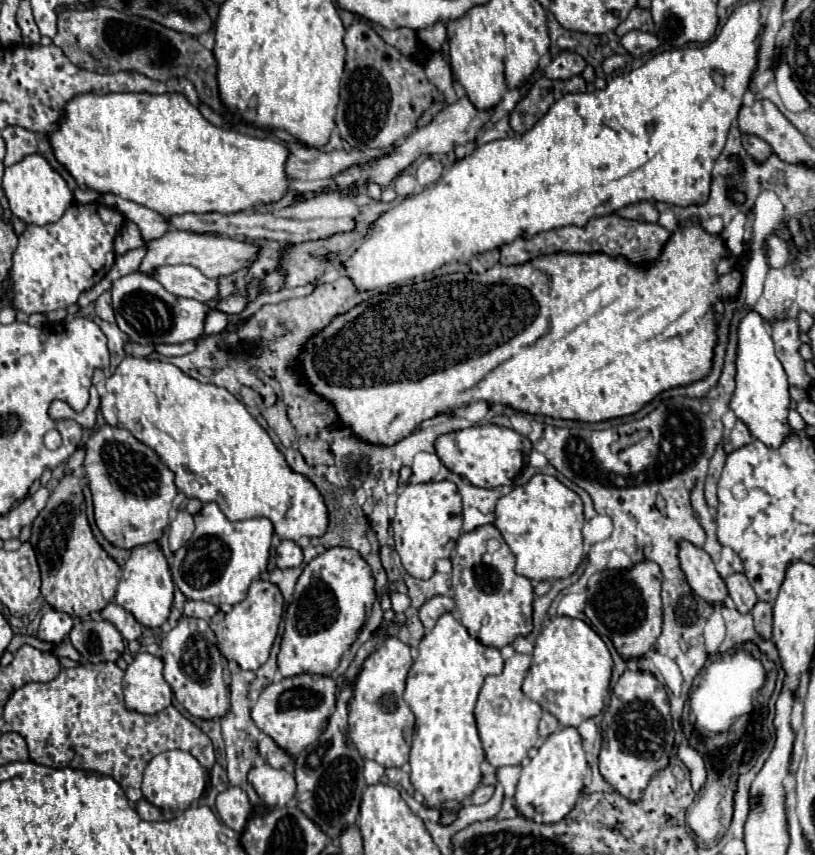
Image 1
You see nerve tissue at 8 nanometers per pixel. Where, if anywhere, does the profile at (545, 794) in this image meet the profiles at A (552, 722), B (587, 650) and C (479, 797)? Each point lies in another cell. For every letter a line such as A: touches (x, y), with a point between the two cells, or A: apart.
A: touches (551, 733)
B: touches (569, 725)
C: apart

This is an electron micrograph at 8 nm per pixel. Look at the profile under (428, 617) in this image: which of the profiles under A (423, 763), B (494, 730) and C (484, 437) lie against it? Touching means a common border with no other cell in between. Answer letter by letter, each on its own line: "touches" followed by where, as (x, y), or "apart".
A: touches (438, 619)
B: apart
C: apart

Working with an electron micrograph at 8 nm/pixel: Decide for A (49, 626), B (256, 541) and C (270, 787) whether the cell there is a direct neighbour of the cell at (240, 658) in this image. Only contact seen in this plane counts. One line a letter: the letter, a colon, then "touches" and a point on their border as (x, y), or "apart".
A: apart
B: touches (247, 591)
C: apart

